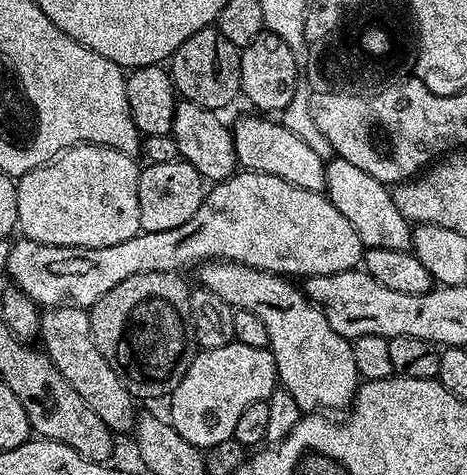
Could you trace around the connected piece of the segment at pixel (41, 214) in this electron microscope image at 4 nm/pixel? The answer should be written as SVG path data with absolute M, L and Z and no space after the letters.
M77 144L64 149L51 163L32 169L19 177L16 180L16 222L23 239L50 246L97 248L118 246L118 242L126 242L126 238L139 236L142 231L138 214L138 178L141 165L136 163L133 157L113 148L104 148L101 144Z

